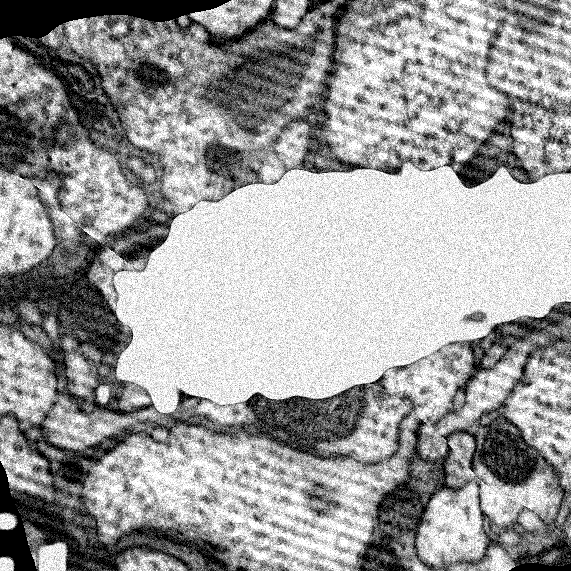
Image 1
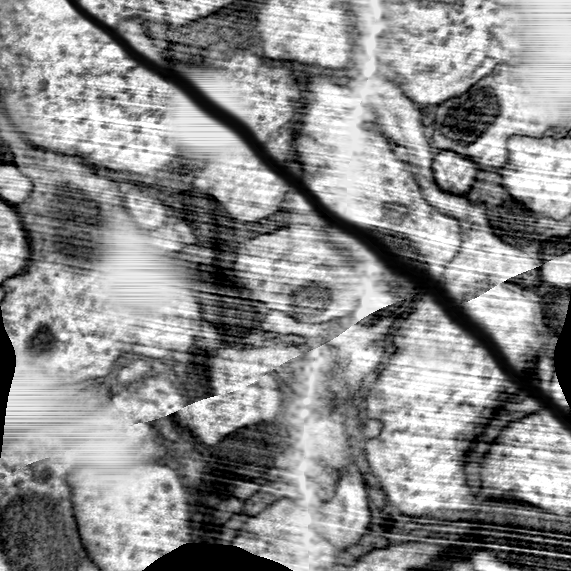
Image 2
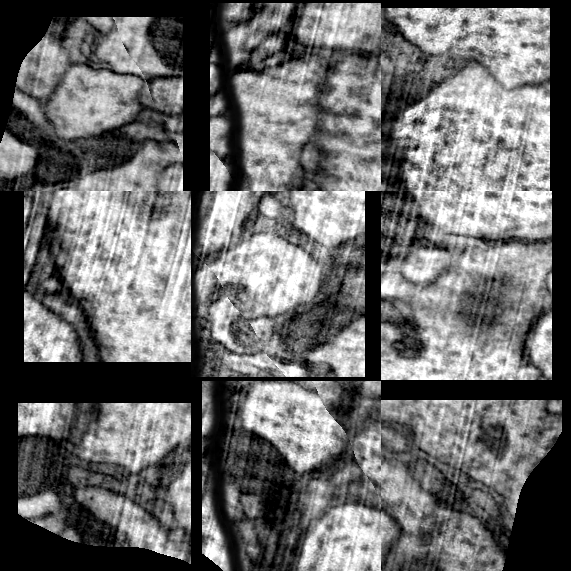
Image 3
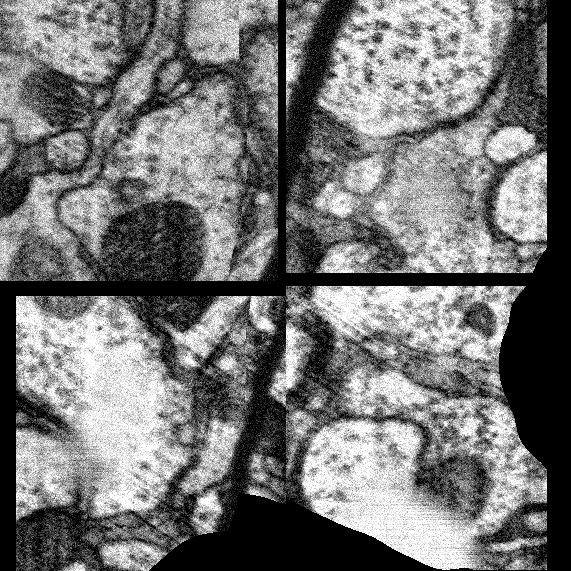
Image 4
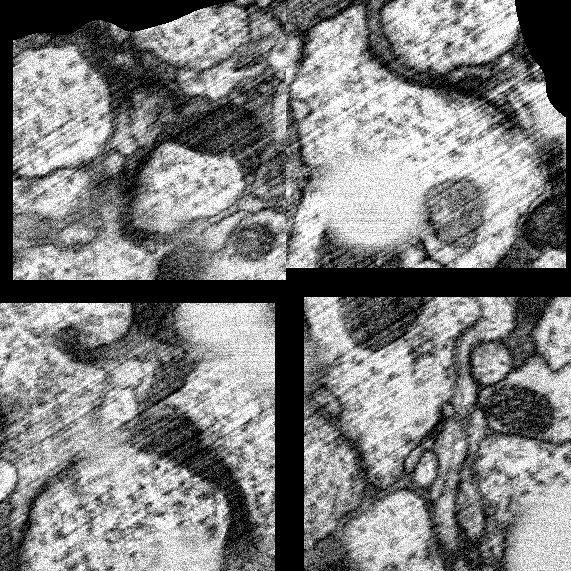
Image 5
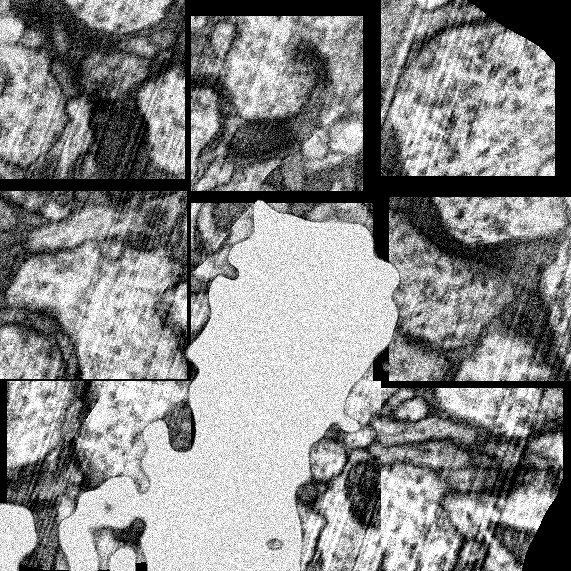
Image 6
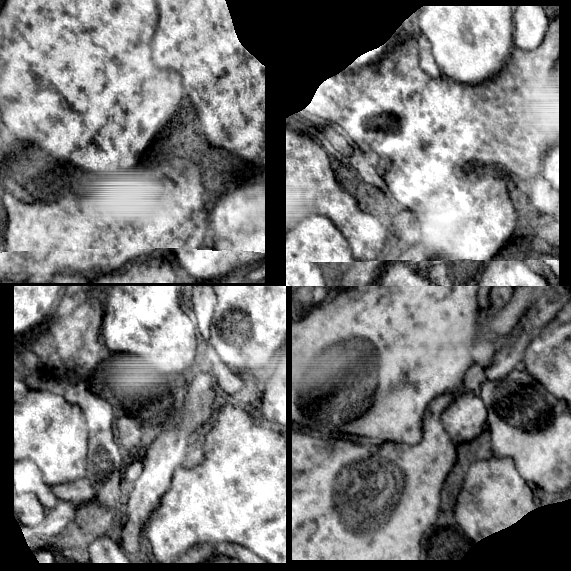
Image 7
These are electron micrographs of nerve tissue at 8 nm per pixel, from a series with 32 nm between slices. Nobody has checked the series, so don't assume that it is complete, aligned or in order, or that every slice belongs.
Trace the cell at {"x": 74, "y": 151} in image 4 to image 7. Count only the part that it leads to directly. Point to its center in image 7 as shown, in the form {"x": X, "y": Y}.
{"x": 462, "y": 420}

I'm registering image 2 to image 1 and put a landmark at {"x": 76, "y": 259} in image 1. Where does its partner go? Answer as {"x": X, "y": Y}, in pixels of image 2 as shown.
{"x": 189, "y": 449}

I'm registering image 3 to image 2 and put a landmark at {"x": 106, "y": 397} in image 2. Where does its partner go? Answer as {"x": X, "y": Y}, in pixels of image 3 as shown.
{"x": 414, "y": 470}

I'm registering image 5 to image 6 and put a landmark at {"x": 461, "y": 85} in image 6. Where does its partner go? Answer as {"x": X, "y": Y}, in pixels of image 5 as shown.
{"x": 91, "y": 515}

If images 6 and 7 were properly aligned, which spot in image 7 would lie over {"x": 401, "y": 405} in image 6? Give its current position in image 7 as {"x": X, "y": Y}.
{"x": 487, "y": 299}

